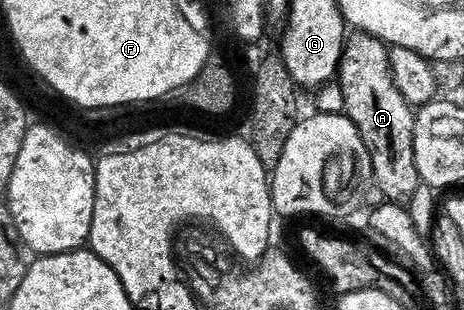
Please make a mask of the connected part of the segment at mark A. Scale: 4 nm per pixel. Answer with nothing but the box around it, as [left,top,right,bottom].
[339,34,422,202]

